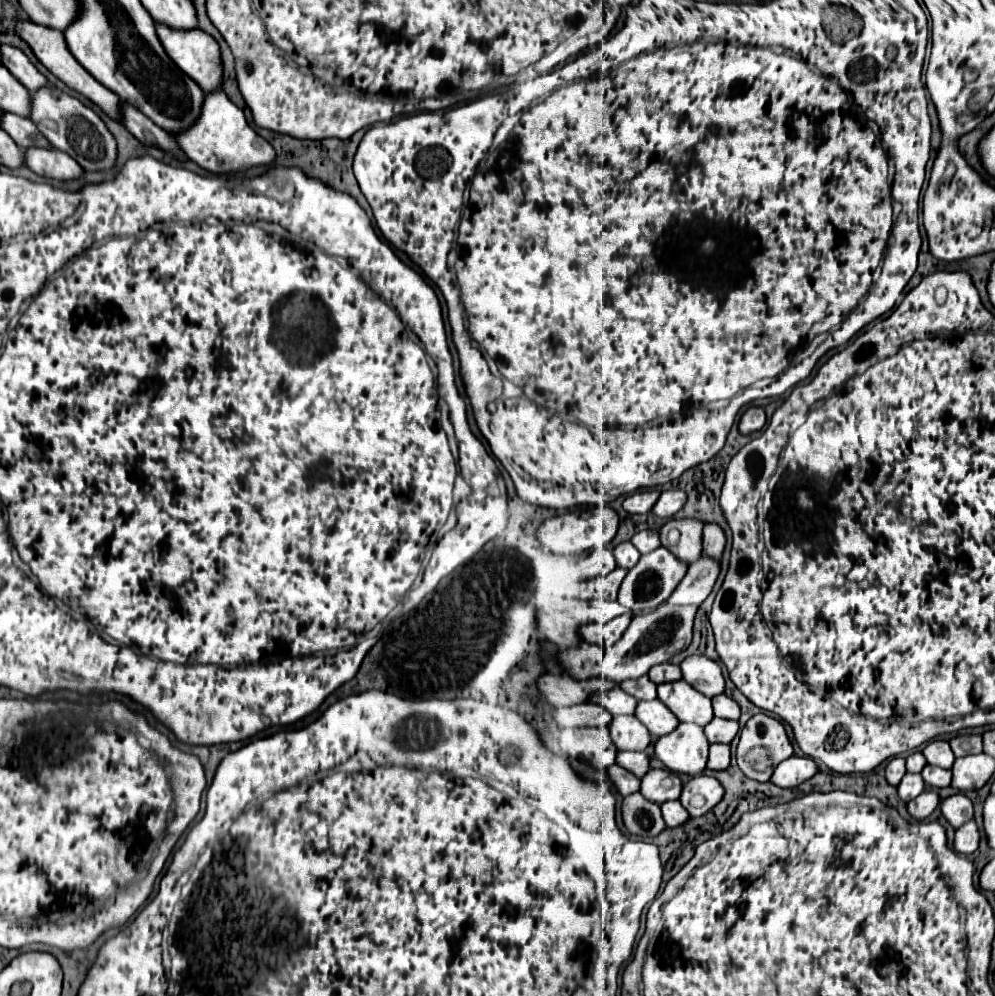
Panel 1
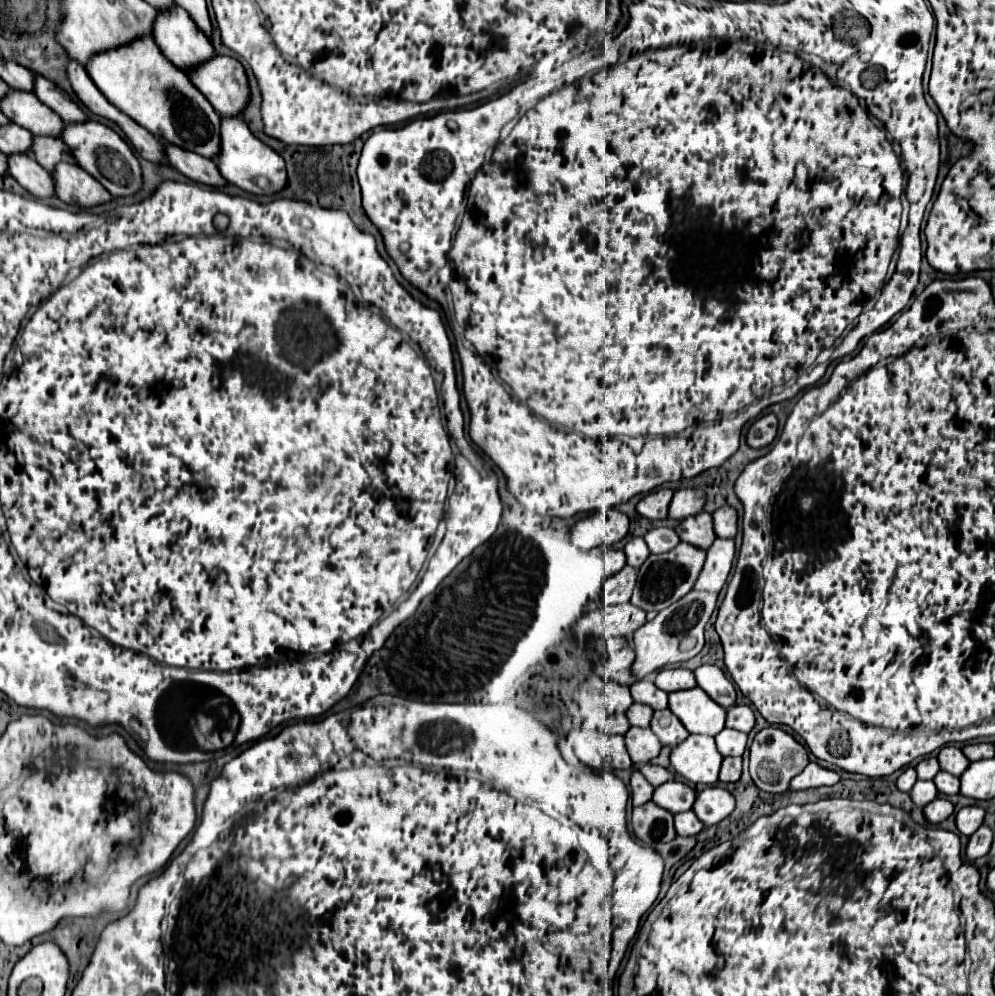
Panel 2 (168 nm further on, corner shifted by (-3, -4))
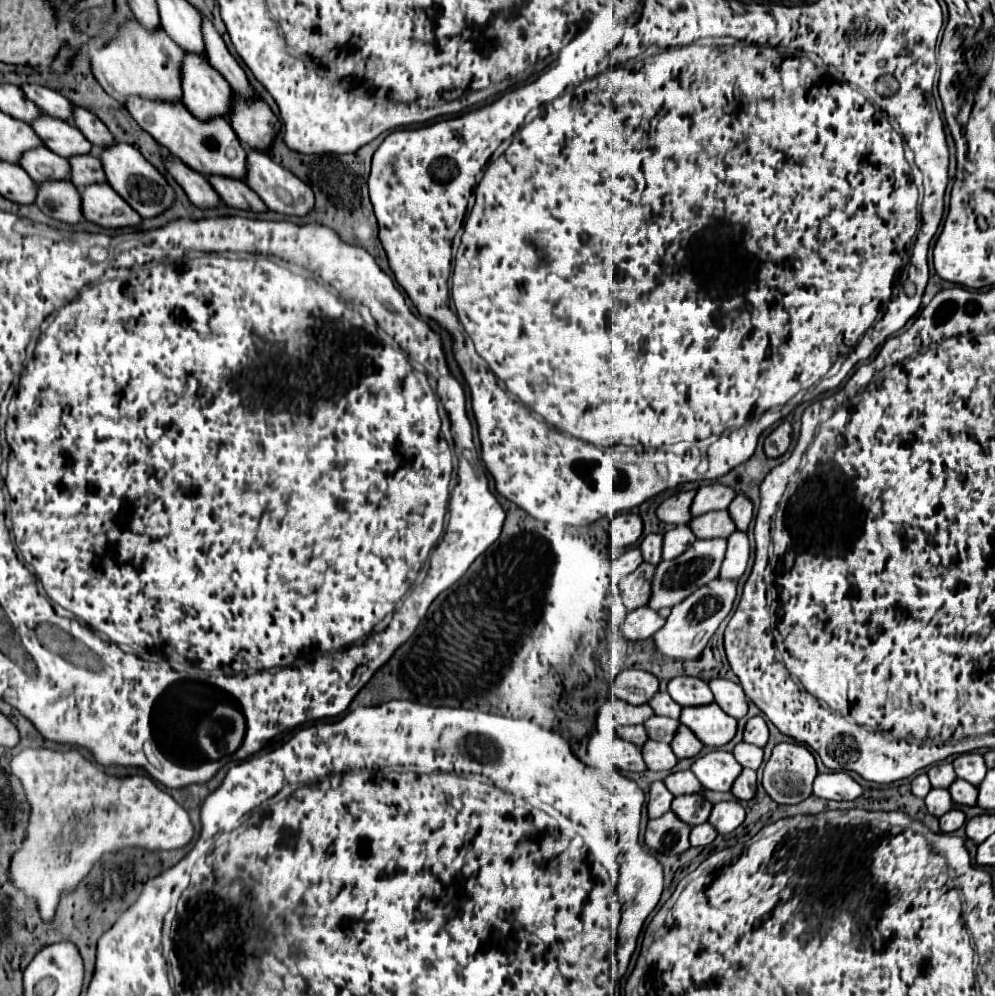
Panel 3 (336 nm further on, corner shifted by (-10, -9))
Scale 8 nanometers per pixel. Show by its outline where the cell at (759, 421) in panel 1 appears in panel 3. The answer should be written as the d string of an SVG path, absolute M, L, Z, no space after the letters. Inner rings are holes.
M788 421L780 423L764 441L764 451L768 457L780 457L788 451L792 443L792 425L788 425Z

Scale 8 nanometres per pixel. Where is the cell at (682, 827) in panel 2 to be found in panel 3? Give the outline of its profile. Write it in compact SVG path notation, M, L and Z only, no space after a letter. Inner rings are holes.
M702 823L698 827L692 827L692 833L690 833L690 843L692 847L704 847L708 843L712 843L716 839L716 829L710 825L710 823Z

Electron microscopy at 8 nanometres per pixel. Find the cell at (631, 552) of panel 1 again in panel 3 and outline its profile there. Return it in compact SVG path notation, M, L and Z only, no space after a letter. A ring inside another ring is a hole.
M662 533L646 535L640 545L640 551L642 551L642 557L646 563L658 565L662 561Z

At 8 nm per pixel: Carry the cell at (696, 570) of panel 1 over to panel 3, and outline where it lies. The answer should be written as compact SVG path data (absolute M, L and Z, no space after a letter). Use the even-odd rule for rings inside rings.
M734 531L728 537L726 559L720 569L722 579L738 579L746 571L746 563L750 559L750 543L744 531Z

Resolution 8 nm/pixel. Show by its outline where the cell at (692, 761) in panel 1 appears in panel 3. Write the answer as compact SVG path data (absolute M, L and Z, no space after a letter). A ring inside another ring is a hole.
M718 749L698 757L692 765L692 773L710 791L730 791L742 773L742 765L734 759L732 753Z

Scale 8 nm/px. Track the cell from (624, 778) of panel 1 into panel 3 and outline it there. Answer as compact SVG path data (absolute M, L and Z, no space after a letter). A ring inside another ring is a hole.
M662 781L652 783L650 785L650 801L648 801L648 815L650 815L650 819L658 819L666 811L670 811L672 799L674 799L674 795L666 789L666 785Z

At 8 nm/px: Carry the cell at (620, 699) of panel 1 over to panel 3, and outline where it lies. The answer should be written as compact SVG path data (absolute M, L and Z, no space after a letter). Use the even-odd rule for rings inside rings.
M654 715L650 717L646 723L644 723L646 731L648 731L648 737L654 739L654 741L664 741L664 743L670 743L674 733L678 731L680 727L680 721L676 719L670 719L670 717L660 717L660 715Z

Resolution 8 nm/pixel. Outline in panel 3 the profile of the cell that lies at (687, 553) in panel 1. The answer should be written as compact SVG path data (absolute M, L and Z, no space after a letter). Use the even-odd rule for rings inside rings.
M712 511L704 513L700 517L694 517L690 521L690 529L698 539L716 539L716 537L728 537L736 531L734 521L730 519L730 513L724 511Z

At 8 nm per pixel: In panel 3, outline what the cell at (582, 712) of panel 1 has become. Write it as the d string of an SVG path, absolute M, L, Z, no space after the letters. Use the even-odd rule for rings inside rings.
M630 725L630 727L618 727L618 735L638 747L642 747L648 741L648 733L644 725Z

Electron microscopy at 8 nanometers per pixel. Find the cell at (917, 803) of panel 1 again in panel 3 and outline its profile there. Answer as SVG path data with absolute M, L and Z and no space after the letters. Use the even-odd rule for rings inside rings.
M952 809L950 813L942 815L942 819L940 819L940 829L942 829L944 833L954 833L956 829L960 829L960 827L964 825L964 821L966 821L964 813L962 813L960 809Z

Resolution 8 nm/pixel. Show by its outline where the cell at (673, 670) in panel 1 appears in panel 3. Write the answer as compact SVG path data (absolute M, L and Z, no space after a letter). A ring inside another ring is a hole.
M674 677L668 683L668 693L680 707L698 707L714 703L714 695L708 683L698 677Z

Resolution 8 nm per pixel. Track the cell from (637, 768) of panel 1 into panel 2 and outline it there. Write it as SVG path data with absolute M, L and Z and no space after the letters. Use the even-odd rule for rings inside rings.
M633 764L635 770L639 770L647 782L651 782L651 786L659 786L667 780L673 778L673 774L667 770L667 768L661 768L661 766L653 766L653 764Z

